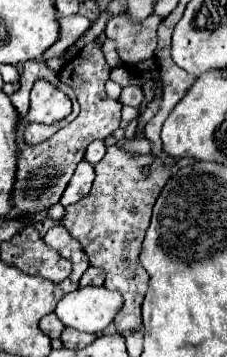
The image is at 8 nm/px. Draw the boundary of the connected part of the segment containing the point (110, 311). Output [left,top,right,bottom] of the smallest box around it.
[55,287,121,333]

